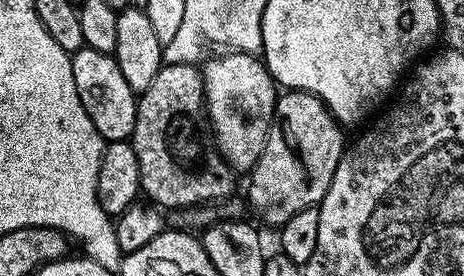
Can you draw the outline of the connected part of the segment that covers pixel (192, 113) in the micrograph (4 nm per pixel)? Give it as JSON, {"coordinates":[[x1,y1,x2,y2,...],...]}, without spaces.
{"coordinates":[[167,62,152,77,152,85,140,92,137,101,132,142,136,161,140,161,141,194,162,209,185,209,229,200,236,172,214,143,206,118,201,70,190,63]]}

